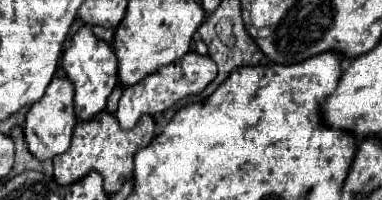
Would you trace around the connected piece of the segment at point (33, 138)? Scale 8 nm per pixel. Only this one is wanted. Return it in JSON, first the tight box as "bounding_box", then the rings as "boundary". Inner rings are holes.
{"bounding_box":[24,76,78,160],"boundary":[[[54,76],[50,86],[46,88],[46,94],[28,110],[24,134],[30,152],[40,160],[52,160],[56,154],[62,154],[68,150],[74,126],[78,118],[74,116],[74,86],[70,86],[68,76]]]}

